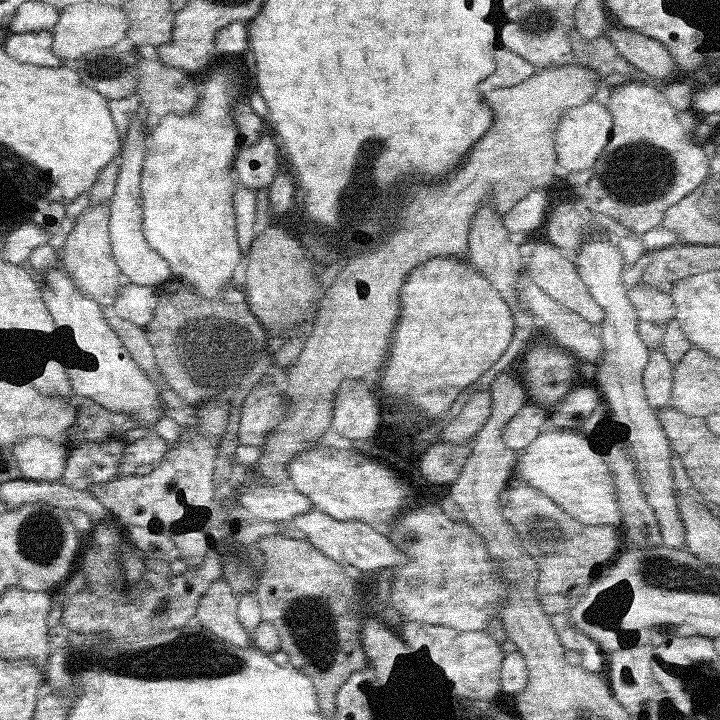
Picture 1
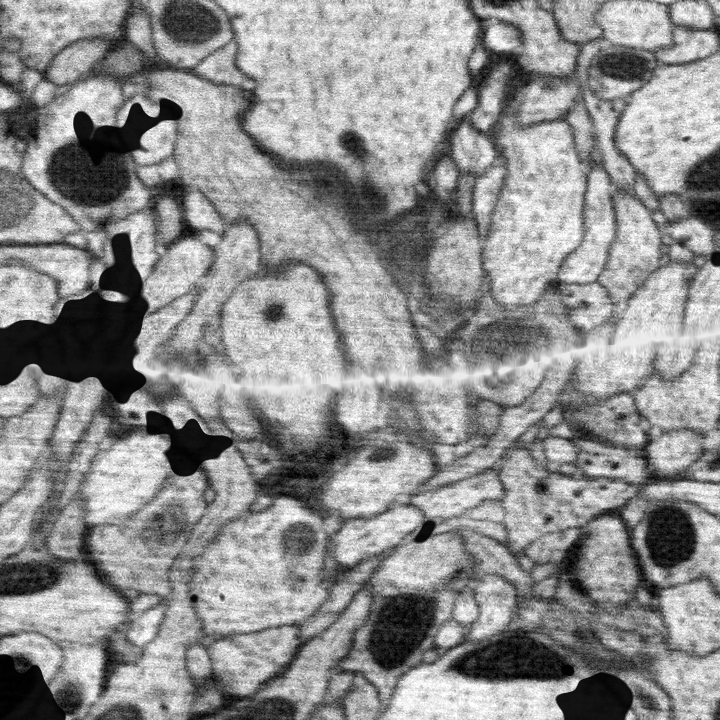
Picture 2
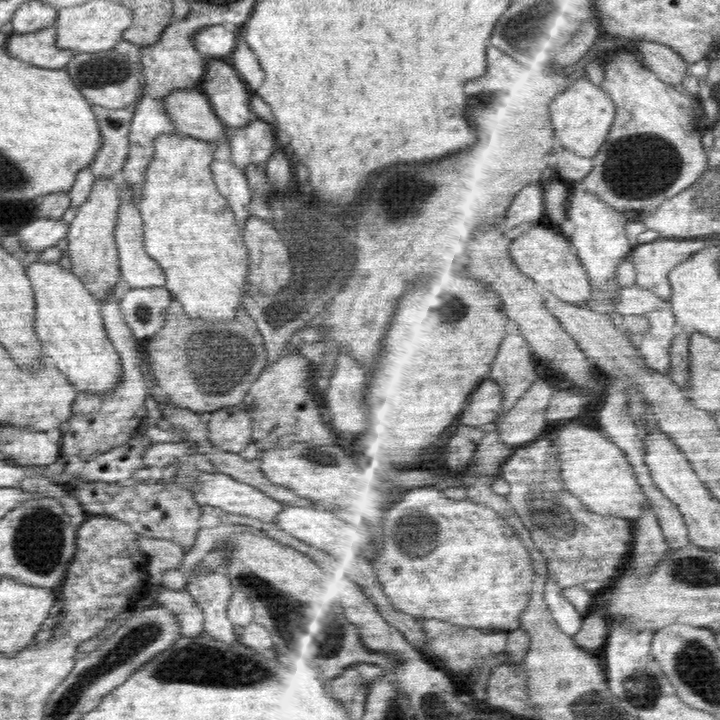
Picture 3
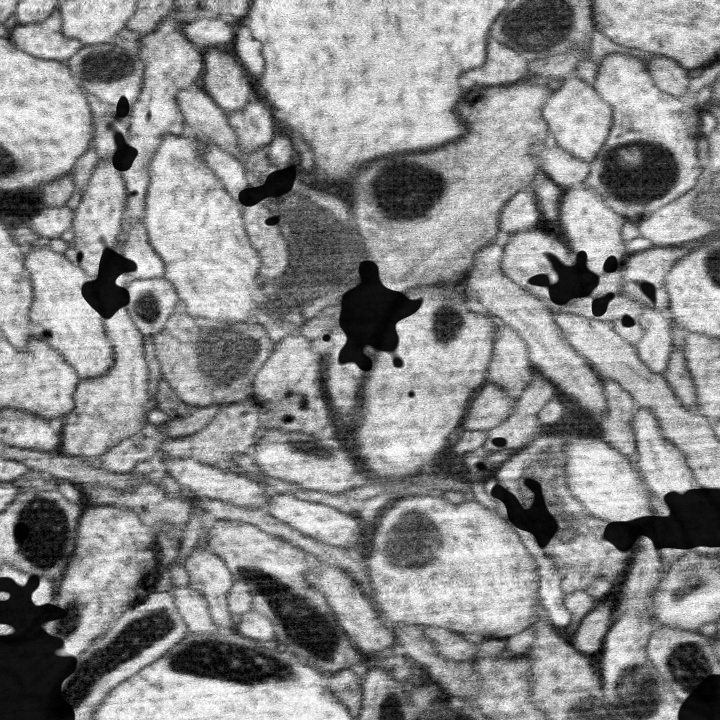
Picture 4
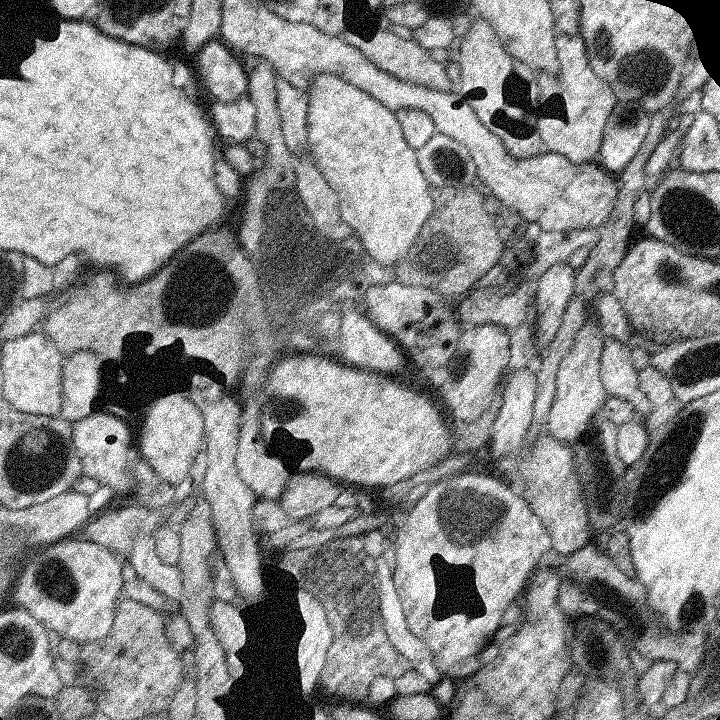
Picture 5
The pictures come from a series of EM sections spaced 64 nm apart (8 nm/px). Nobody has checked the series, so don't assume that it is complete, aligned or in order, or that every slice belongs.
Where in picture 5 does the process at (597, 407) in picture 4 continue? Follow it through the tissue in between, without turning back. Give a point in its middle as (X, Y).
(232, 501)

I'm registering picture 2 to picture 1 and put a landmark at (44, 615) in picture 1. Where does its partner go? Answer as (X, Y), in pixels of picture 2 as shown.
(667, 615)

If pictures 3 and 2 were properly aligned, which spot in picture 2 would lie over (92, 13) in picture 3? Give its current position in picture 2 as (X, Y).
(632, 7)

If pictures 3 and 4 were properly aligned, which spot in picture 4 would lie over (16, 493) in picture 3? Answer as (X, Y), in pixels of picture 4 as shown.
(19, 487)

